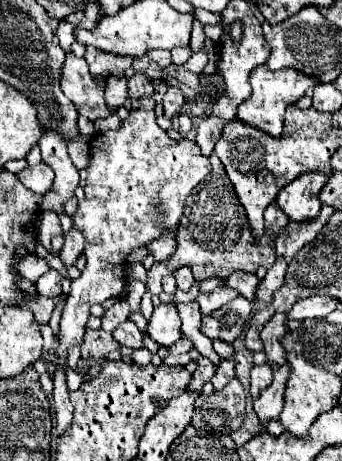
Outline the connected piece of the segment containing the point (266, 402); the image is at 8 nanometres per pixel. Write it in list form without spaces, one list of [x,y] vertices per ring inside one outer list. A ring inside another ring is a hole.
[[[288,363],[286,365],[272,365],[272,371],[274,371],[272,385],[268,389],[264,389],[264,393],[260,393],[260,397],[254,401],[254,411],[260,417],[264,431],[266,431],[264,425],[270,419],[278,419],[278,415],[280,415],[284,385],[288,381]]]

